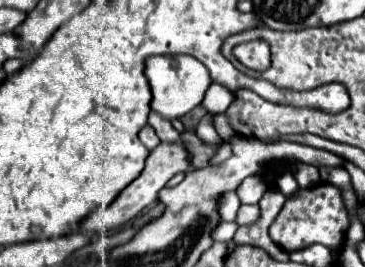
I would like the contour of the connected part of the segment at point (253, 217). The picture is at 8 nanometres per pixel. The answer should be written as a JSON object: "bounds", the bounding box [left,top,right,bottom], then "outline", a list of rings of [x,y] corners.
{"bounds":[237,205,259,225],"outline":[[[241,205],[237,213],[237,225],[251,225],[259,219],[259,207],[257,205]]]}

